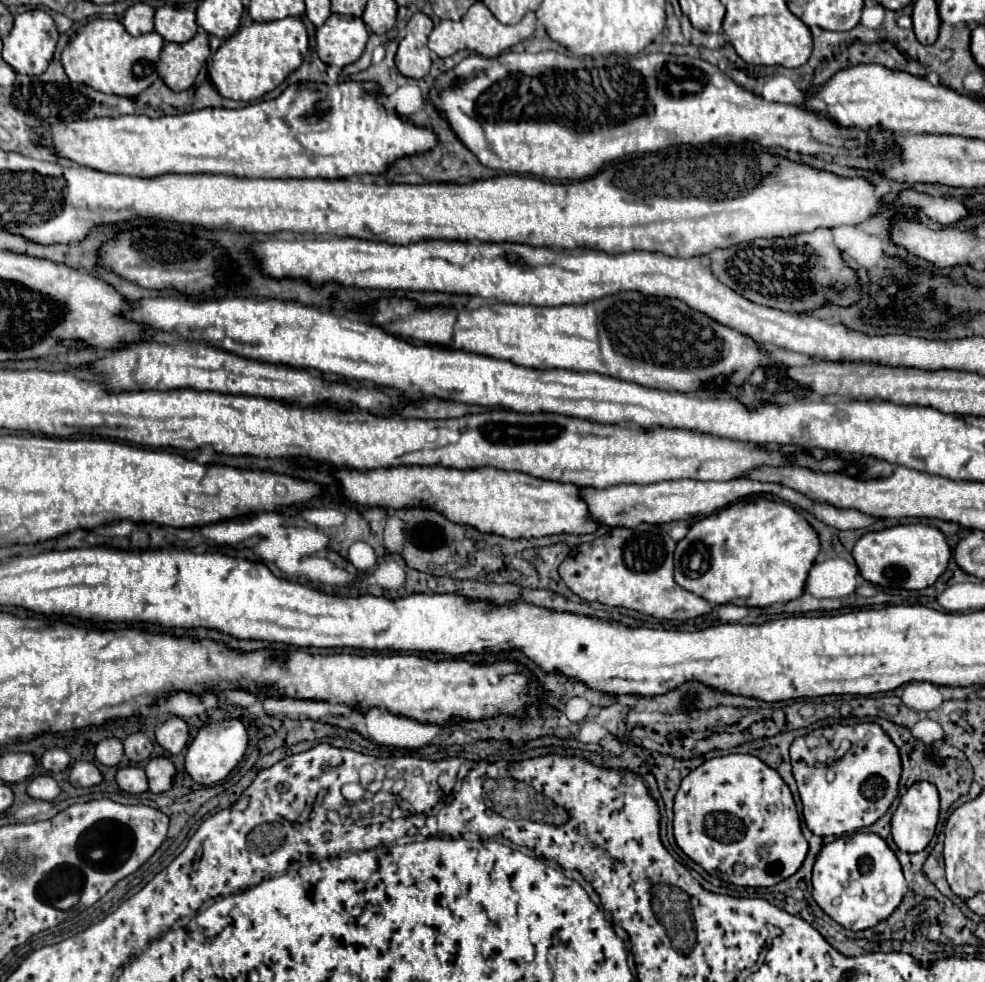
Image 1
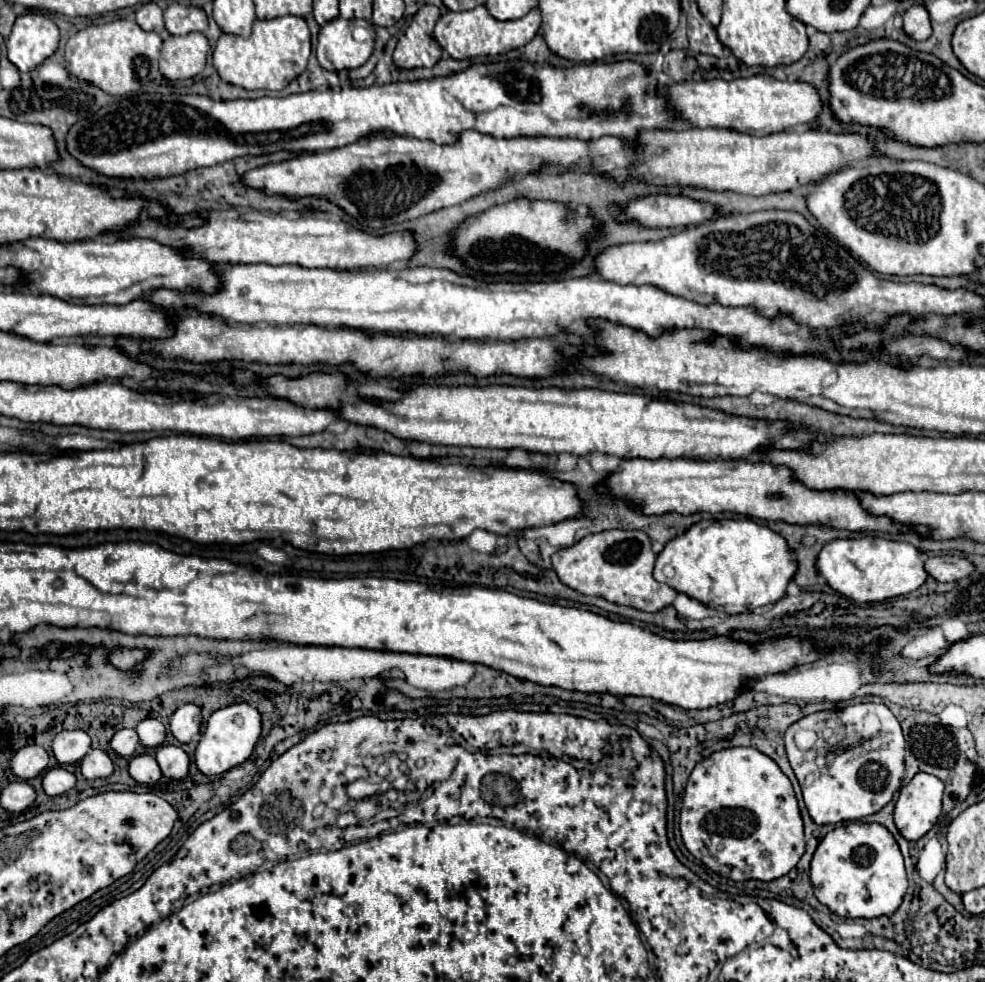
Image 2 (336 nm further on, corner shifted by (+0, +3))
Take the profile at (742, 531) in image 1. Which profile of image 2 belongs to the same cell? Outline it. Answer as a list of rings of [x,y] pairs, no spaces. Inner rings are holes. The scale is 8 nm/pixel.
[[[729,518],[729,520],[701,520],[693,524],[681,536],[669,540],[655,564],[655,580],[669,584],[681,594],[687,594],[709,608],[719,612],[737,614],[753,608],[761,608],[781,600],[787,592],[787,584],[797,572],[793,566],[793,554],[789,554],[789,546],[785,546],[785,538],[771,530],[765,524],[757,524],[749,518]]]

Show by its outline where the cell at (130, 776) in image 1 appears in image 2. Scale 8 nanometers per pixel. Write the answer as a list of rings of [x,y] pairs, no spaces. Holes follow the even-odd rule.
[[[141,754],[141,756],[133,756],[129,760],[129,774],[133,780],[137,780],[139,784],[155,784],[161,778],[161,770],[159,764],[155,762],[155,758],[151,758],[149,754]]]

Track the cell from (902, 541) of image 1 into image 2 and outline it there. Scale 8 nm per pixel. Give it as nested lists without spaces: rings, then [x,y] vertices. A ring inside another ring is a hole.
[[[849,538],[829,542],[817,560],[819,574],[827,580],[831,588],[855,602],[881,602],[895,596],[909,594],[917,590],[927,580],[927,570],[921,560],[921,552],[907,542],[887,540],[887,538]]]

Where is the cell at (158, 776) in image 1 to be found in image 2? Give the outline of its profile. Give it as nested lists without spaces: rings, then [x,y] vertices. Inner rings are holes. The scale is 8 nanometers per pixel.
[[[159,746],[155,760],[161,766],[163,776],[171,780],[183,780],[189,770],[189,756],[179,746]]]

